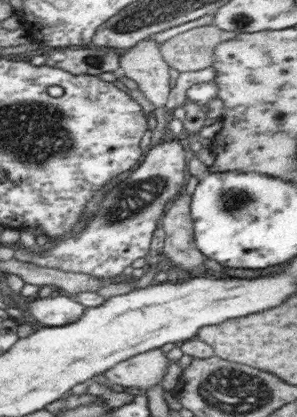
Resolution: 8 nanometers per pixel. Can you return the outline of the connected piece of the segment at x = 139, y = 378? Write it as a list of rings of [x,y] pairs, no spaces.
[[[160,349],[134,356],[114,365],[103,372],[108,382],[125,387],[143,388],[144,390],[160,383],[168,370],[170,361]]]

